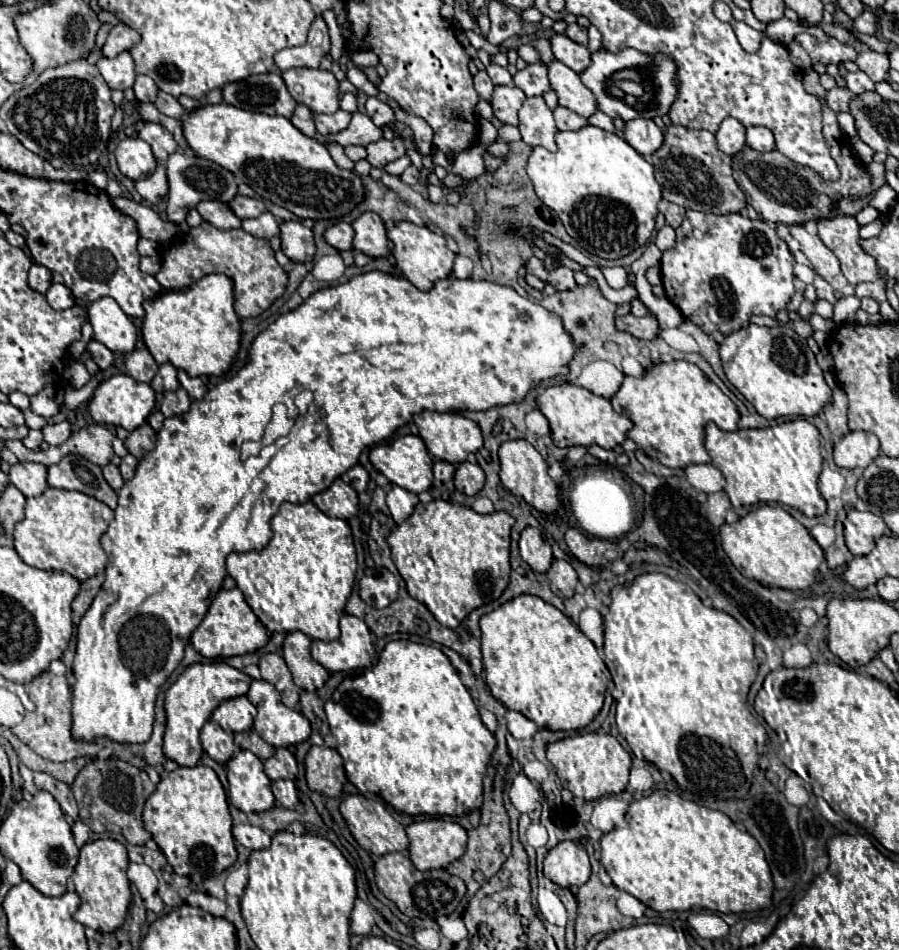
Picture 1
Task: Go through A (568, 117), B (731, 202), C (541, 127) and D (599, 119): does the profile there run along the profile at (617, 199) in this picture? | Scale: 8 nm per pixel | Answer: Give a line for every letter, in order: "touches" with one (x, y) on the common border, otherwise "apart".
A: touches (573, 130)
B: touches (656, 180)
C: touches (546, 148)
D: touches (605, 130)

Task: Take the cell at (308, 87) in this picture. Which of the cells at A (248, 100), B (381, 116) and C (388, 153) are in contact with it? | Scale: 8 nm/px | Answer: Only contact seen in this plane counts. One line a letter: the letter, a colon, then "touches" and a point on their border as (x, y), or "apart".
A: touches (287, 88)
B: apart
C: apart

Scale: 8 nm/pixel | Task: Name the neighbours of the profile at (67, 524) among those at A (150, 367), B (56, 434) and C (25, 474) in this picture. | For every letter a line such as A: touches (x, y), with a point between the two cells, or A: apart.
A: apart
B: apart
C: touches (39, 495)

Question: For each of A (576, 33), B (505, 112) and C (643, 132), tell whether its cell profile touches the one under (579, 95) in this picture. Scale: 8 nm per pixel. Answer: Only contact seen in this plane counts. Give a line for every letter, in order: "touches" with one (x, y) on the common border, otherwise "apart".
A: apart
B: apart
C: apart

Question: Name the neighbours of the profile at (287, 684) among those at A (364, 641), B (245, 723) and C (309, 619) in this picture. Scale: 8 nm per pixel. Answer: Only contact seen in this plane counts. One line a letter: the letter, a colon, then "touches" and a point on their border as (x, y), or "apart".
A: apart
B: apart
C: apart

